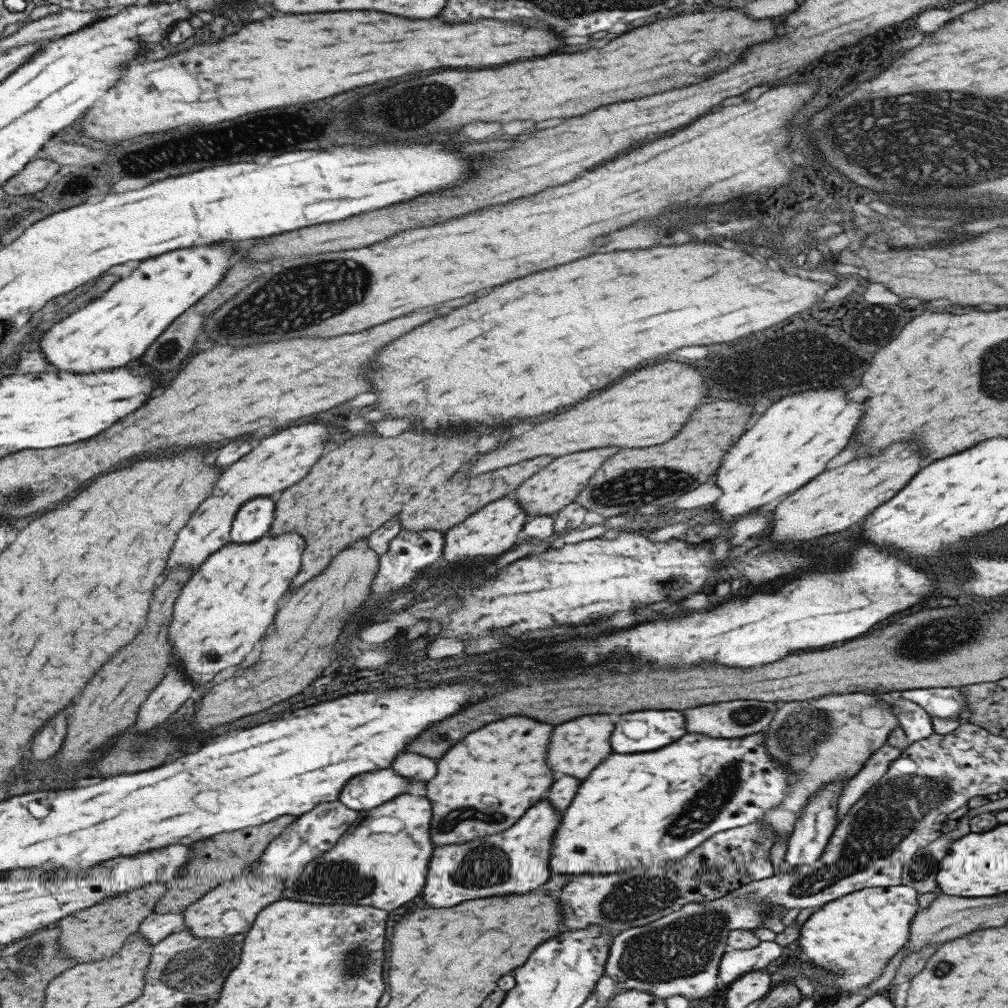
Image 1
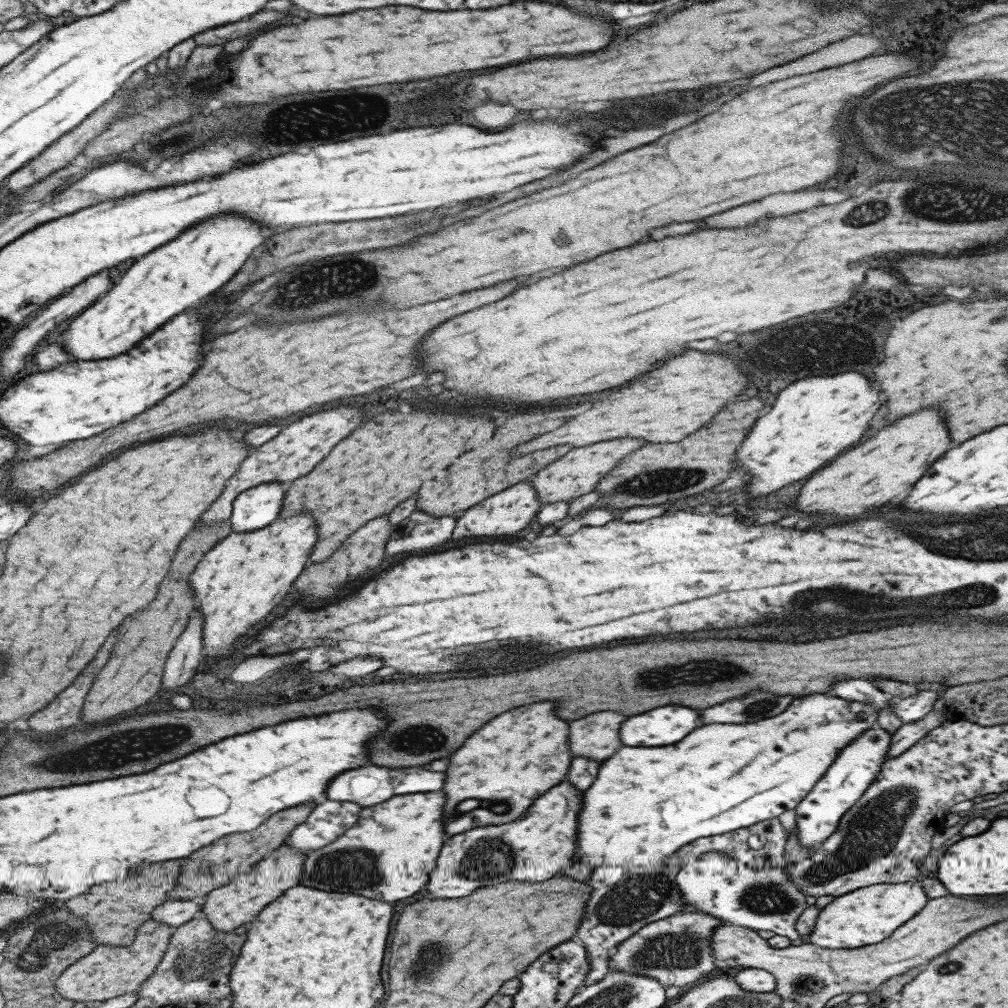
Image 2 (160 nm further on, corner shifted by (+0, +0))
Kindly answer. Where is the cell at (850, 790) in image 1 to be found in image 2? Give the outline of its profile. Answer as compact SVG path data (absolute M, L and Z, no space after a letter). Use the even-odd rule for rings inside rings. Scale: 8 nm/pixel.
M927 711L923 718L917 719L915 722L901 723L901 726L891 735L885 758L893 758L895 755L907 750L912 744L917 742L918 738L923 738L923 735L927 734L933 727L939 726L947 716L947 712L941 716L935 711Z

